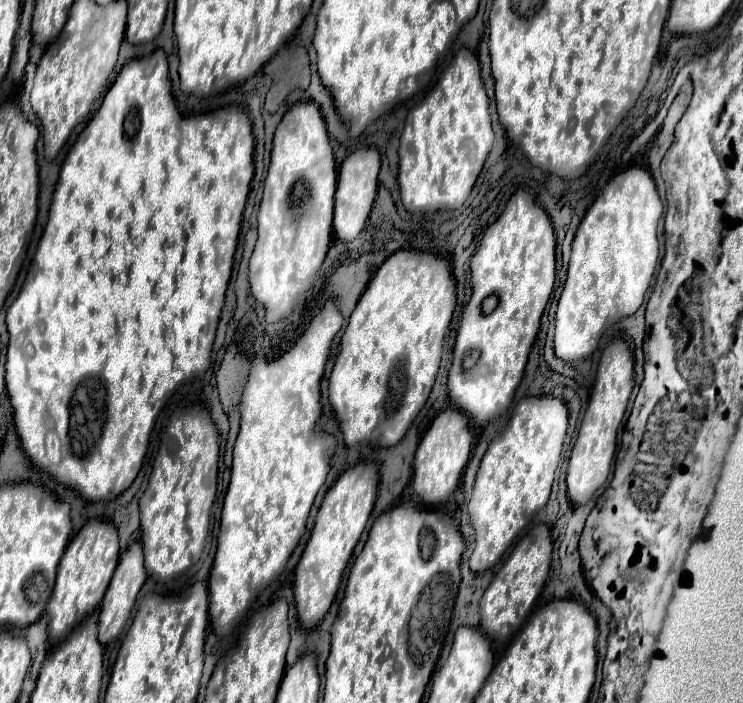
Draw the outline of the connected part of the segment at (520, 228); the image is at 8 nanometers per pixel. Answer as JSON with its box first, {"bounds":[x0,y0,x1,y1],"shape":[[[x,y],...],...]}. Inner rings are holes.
{"bounds":[449,189,555,423],"shape":[[[523,189],[507,201],[501,217],[487,227],[477,253],[471,257],[473,295],[465,307],[453,365],[449,369],[449,397],[473,421],[485,423],[507,411],[513,393],[523,377],[523,369],[539,331],[539,321],[555,283],[555,233],[547,213],[535,203],[535,197]],[[497,295],[499,305],[491,315],[483,315],[483,297]],[[479,349],[479,361],[473,369],[463,369],[465,353]]]}

